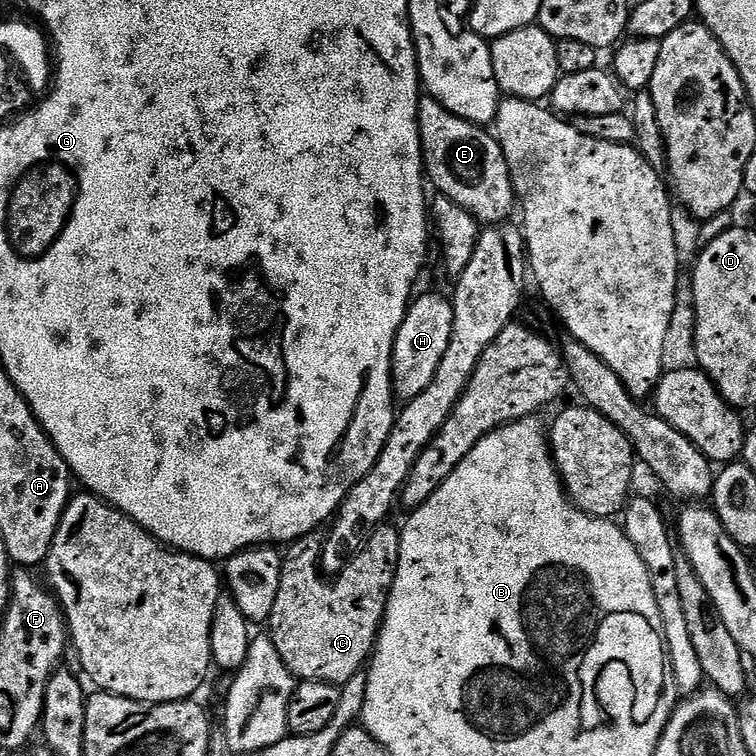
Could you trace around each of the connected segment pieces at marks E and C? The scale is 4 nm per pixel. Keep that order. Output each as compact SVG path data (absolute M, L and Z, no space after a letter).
M424 96L419 104L419 134L423 146L425 173L429 181L436 186L435 191L444 195L458 206L475 216L479 223L486 226L505 223L516 208L512 179L509 178L509 166L502 154L502 148L495 135L481 125L460 119L447 111L436 99Z
M388 527L377 528L363 550L333 580L322 575L320 566L322 540L319 535L303 536L301 540L294 540L287 545L283 553L282 582L278 582L278 598L274 598L274 610L272 617L266 622L266 628L278 654L282 654L282 662L286 662L286 666L297 681L313 680L316 683L346 686L353 678L361 675L362 669L369 663L376 647L380 625L384 623L388 592L392 588L394 574L398 570L400 528Z

